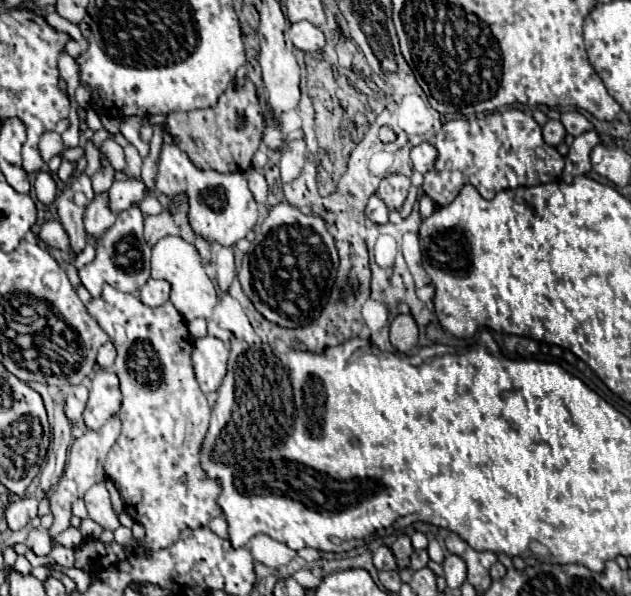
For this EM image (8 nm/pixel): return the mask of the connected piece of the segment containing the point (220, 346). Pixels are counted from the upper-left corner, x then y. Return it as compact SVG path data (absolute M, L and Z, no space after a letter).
M213 336L199 338L193 348L193 368L205 394L215 392L227 374L229 348Z

